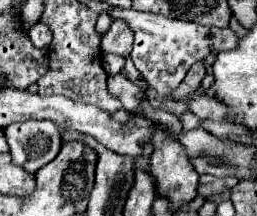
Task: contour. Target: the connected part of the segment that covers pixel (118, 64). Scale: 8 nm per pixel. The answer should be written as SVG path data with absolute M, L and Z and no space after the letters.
M103 54L103 68L109 76L119 74L121 68L125 66L125 58L123 56L115 56L115 54Z

